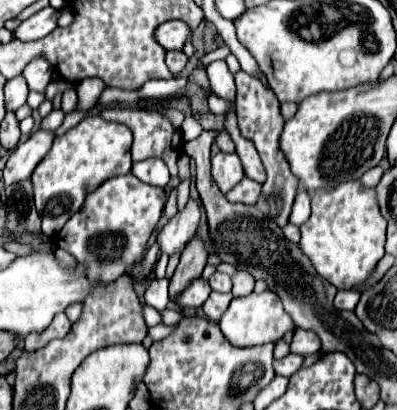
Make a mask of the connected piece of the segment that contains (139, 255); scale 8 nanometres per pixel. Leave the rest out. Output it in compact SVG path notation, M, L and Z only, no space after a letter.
M133 174L109 178L85 198L81 210L69 218L65 228L55 236L55 244L85 266L91 282L111 284L143 260L147 242L161 218L163 206L163 188L145 184Z

